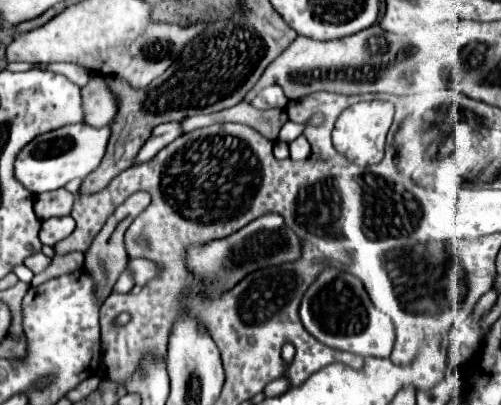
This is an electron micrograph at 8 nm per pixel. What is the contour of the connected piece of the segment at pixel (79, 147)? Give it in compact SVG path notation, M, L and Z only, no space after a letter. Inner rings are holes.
M78 123L44 133L40 135L40 139L32 141L28 147L24 147L24 151L20 151L20 159L16 159L16 177L36 195L60 189L72 179L84 181L94 169L100 167L108 147L108 139L110 125L98 129L86 123Z

